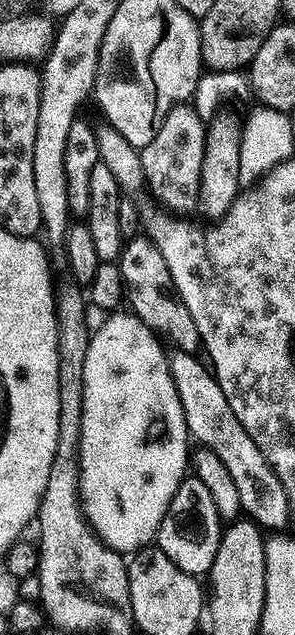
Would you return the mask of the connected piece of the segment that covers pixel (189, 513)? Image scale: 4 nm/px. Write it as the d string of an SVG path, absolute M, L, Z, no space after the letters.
M186 476L181 479L179 488L163 516L161 526L157 529L155 545L174 564L183 568L183 572L205 576L215 564L222 533L223 520L215 508L215 500L211 500L211 492L207 492L203 480L195 476Z

